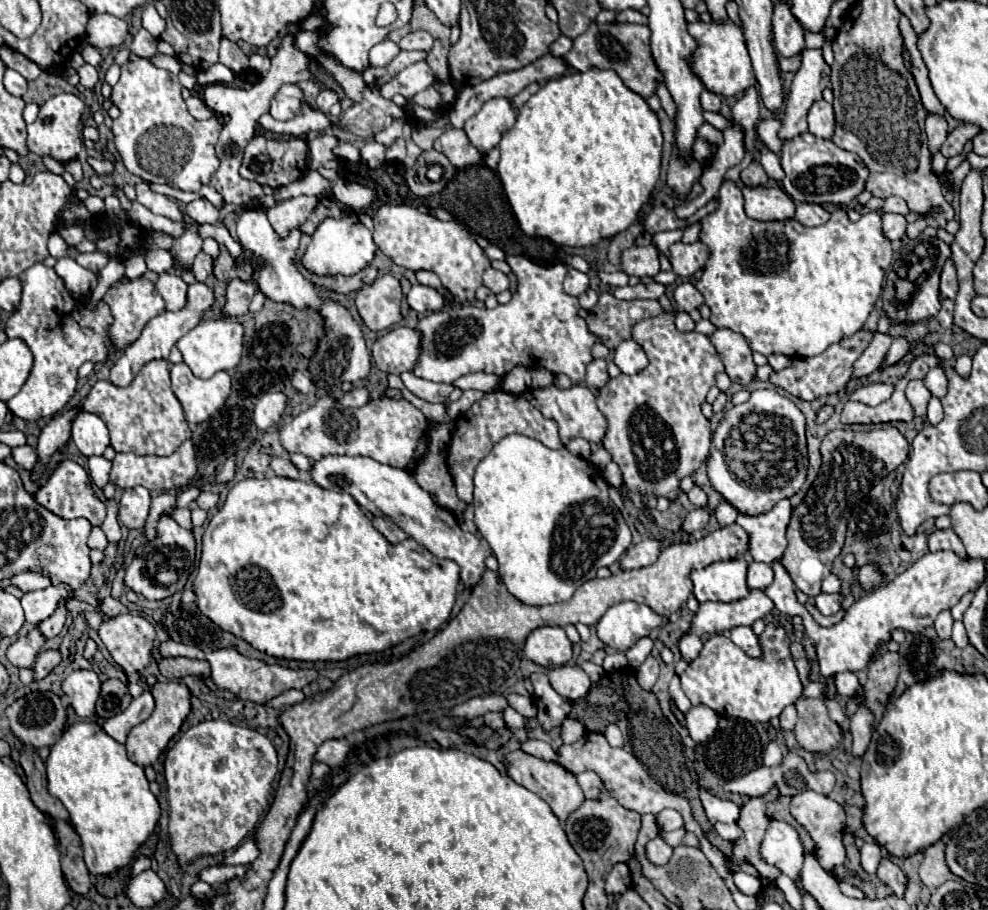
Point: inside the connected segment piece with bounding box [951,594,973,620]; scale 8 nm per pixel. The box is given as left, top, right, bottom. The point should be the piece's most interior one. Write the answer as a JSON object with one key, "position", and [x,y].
{"position":[958,610]}

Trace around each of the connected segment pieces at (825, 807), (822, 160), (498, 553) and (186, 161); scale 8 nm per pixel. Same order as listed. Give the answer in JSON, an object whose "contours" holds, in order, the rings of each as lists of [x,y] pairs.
{"contours":[[[[807,790],[807,792],[801,792],[801,794],[791,798],[791,814],[813,838],[815,858],[819,860],[819,864],[823,864],[823,868],[827,868],[827,872],[833,874],[833,868],[845,862],[845,848],[843,848],[843,842],[841,842],[843,828],[845,828],[843,806],[837,804],[835,800],[831,800],[829,796]]],[[[803,132],[783,144],[781,166],[785,170],[785,178],[781,180],[783,190],[793,200],[811,204],[849,204],[863,192],[869,174],[867,166],[853,152],[837,148],[831,140],[815,138],[811,132]]],[[[509,434],[493,446],[475,470],[475,526],[489,542],[497,562],[499,576],[517,600],[529,606],[545,606],[565,602],[573,592],[595,578],[597,560],[601,566],[611,566],[631,546],[631,530],[621,512],[607,494],[607,484],[587,460],[573,456],[567,448],[551,450],[541,442]]],[[[139,58],[123,64],[121,78],[109,98],[121,110],[121,116],[113,120],[113,142],[131,174],[149,184],[169,184],[185,192],[199,192],[219,168],[215,144],[221,122],[217,118],[195,120],[181,98],[181,88],[175,74],[155,68],[149,60]]]]}

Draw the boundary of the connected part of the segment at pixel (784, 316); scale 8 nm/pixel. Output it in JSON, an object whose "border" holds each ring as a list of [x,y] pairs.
{"border":[[[735,182],[721,184],[717,198],[719,206],[701,220],[699,240],[709,248],[709,258],[703,266],[703,276],[695,284],[711,308],[709,320],[717,328],[729,328],[741,334],[751,350],[763,356],[785,354],[789,358],[817,356],[827,346],[863,328],[881,296],[885,270],[893,260],[893,248],[881,230],[881,216],[877,212],[863,214],[859,222],[851,222],[845,210],[837,210],[827,224],[809,228],[795,218],[771,222],[749,218],[743,210],[741,188]]]}

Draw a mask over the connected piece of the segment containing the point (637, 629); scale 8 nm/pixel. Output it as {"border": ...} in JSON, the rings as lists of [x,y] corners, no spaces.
{"border":[[[619,602],[611,606],[597,622],[597,636],[607,646],[627,652],[639,638],[649,636],[653,628],[661,626],[663,618],[649,606],[637,602]]]}

